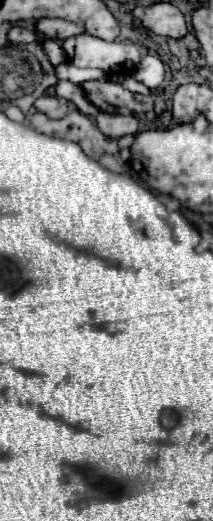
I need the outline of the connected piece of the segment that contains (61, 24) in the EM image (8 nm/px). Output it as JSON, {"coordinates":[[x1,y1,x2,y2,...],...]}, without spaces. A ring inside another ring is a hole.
{"coordinates":[[45,18,37,22,37,30,41,34,45,34,51,40,67,40,71,36,79,36,85,32,85,28,81,24,69,22,69,20,61,20,61,18]]}

